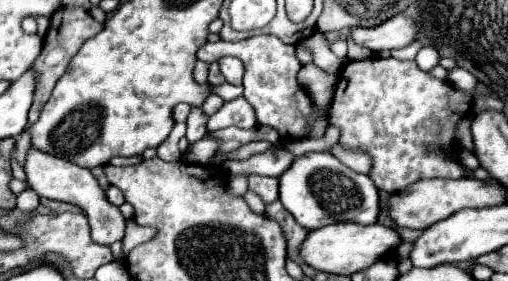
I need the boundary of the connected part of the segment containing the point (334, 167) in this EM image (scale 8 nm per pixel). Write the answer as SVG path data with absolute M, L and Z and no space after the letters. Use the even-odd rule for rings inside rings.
M308 152L280 176L280 202L306 230L318 230L336 222L374 224L380 214L378 188L370 176L344 166L330 152Z

